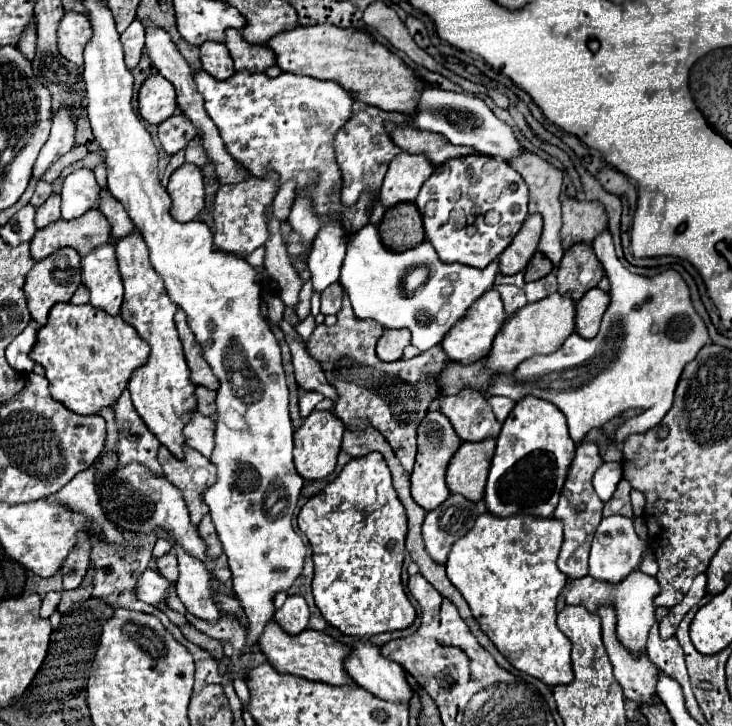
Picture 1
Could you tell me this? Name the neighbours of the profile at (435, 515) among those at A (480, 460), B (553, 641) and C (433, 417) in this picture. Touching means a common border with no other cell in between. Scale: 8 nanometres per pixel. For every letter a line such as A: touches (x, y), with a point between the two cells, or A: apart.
A: touches (464, 496)
B: touches (460, 538)
C: touches (439, 505)

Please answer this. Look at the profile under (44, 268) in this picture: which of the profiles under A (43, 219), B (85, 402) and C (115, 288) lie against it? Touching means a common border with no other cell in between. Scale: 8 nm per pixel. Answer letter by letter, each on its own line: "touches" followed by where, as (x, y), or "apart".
A: apart
B: touches (51, 309)
C: touches (81, 270)

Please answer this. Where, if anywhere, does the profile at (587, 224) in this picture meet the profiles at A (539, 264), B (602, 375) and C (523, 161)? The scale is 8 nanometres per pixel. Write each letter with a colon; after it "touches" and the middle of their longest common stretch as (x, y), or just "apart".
A: apart
B: touches (598, 234)
C: touches (561, 220)

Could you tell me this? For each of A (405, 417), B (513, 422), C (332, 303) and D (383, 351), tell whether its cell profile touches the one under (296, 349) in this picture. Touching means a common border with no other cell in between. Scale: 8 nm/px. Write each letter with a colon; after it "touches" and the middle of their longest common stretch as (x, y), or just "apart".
A: touches (321, 370)
B: apart
C: apart
D: apart

